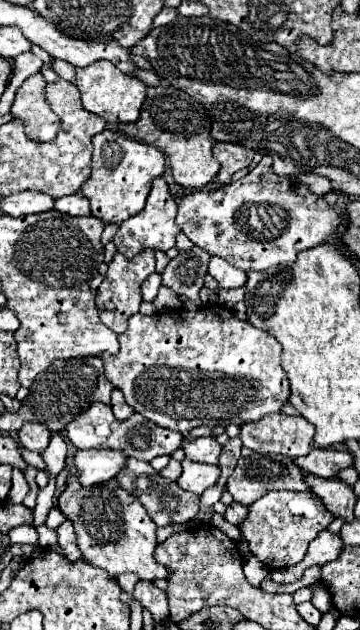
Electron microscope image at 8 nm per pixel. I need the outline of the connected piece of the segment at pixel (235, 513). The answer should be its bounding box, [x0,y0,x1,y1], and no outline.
[224,502,246,524]

